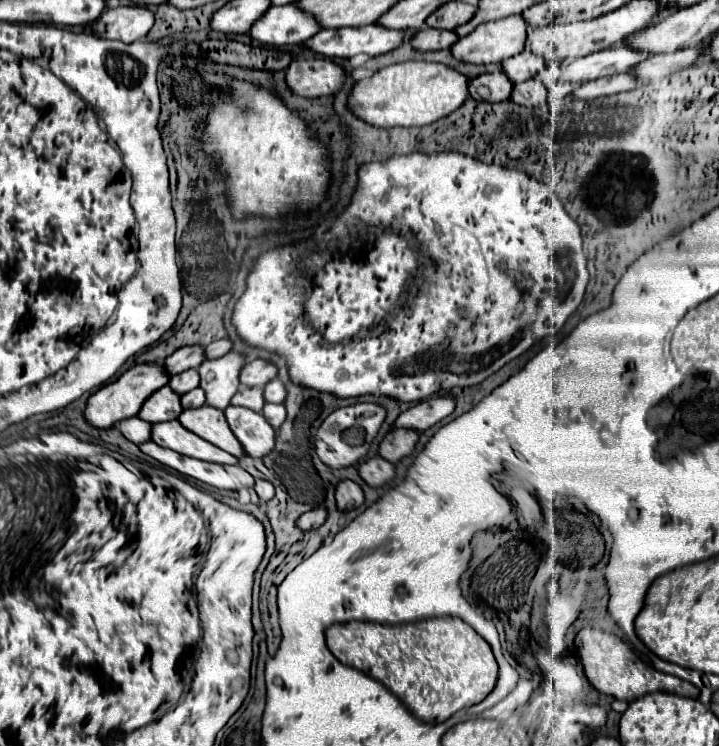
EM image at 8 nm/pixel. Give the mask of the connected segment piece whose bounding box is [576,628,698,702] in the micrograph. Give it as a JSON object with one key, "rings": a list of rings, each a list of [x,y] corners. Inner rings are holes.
{"rings":[[[584,628],[576,636],[576,648],[578,648],[580,660],[584,664],[586,678],[590,680],[590,684],[596,690],[600,690],[608,696],[632,702],[648,692],[662,690],[662,692],[672,692],[672,694],[680,694],[680,696],[688,696],[688,698],[698,698],[698,688],[692,682],[658,672],[656,668],[644,664],[622,638],[618,638],[610,632],[596,630],[596,628]]]}

